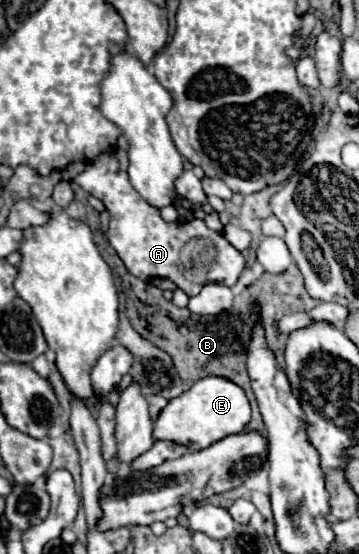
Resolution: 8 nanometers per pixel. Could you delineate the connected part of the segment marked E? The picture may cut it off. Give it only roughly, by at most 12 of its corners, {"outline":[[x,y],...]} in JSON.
{"outline":[[204,376],[154,422],[158,440],[204,450],[250,422],[242,386]]}

